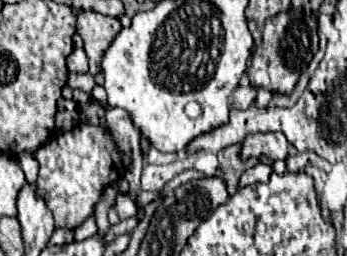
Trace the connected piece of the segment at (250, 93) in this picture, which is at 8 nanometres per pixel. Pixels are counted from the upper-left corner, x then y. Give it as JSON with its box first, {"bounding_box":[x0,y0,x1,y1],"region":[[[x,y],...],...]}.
{"bounding_box":[230,86,256,110],"region":[[[238,86],[232,96],[230,96],[230,102],[234,108],[240,108],[240,110],[246,110],[256,98],[256,88],[254,86]]]}

